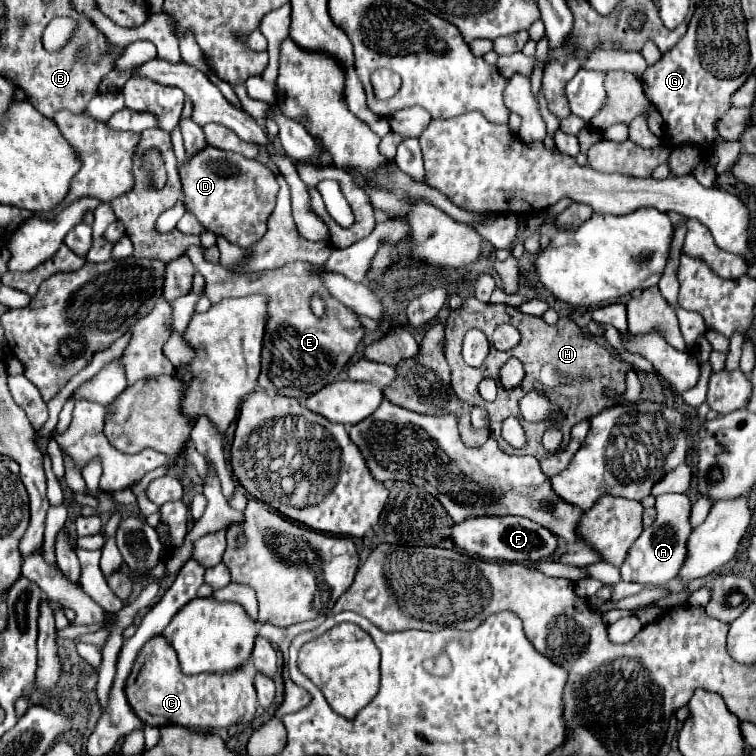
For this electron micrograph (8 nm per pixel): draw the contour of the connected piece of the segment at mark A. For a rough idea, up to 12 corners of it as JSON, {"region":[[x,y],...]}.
{"region":[[659,495],[621,579],[661,587],[685,565],[689,495]]}

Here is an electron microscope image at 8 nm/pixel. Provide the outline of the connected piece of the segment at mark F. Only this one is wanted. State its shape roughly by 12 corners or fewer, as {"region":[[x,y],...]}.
{"region":[[473,517],[451,539],[489,561],[537,563],[559,539],[525,517]]}

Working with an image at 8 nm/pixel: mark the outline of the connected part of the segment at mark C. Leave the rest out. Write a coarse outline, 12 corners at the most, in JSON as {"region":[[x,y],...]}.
{"region":[[151,637],[127,677],[147,725],[229,727],[257,713],[253,677],[181,673]]}

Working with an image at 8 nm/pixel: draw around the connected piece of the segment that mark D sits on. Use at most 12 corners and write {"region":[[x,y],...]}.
{"region":[[181,119],[187,209],[237,247],[265,235],[279,183]]}

